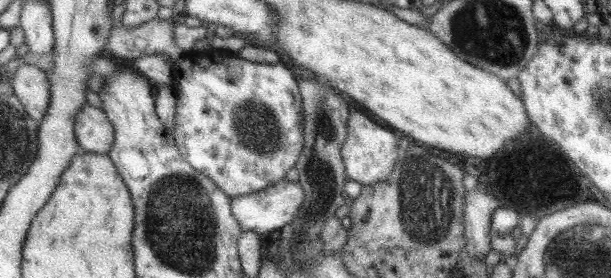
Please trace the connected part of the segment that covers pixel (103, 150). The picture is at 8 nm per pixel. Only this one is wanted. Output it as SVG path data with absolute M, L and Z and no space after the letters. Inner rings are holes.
M87 104L77 110L74 134L85 153L107 155L114 140L113 126L104 111Z

